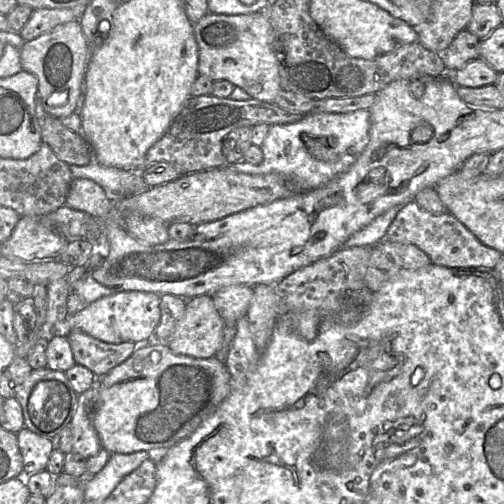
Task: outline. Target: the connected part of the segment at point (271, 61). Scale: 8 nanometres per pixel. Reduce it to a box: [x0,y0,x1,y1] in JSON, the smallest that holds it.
[194,9,281,103]

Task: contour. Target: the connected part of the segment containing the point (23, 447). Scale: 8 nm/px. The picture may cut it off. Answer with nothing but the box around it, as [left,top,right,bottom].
[17,427,55,475]

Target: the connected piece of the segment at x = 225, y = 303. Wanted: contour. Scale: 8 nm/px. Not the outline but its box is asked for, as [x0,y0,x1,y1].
[212,286,254,322]

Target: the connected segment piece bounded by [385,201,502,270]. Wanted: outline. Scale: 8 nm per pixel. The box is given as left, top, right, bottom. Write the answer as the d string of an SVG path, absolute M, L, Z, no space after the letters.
M415 201L404 204L390 224L385 239L416 246L432 263L449 268L486 268L494 270L502 257L498 250L484 245L449 212L431 214Z

